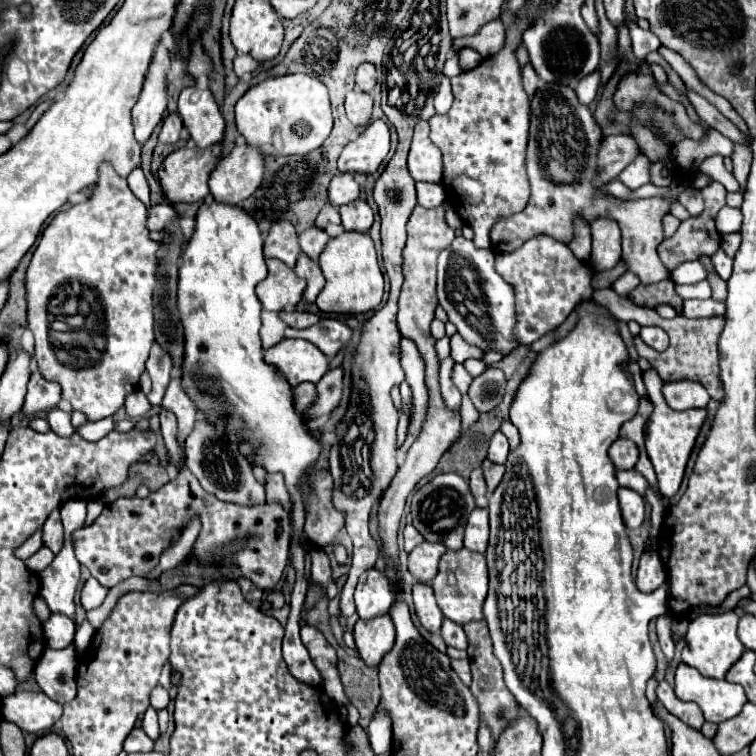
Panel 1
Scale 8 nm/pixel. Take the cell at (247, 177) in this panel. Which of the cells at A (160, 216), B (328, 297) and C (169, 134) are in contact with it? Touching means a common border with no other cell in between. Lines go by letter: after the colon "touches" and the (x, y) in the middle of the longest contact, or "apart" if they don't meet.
A: apart
B: apart
C: apart

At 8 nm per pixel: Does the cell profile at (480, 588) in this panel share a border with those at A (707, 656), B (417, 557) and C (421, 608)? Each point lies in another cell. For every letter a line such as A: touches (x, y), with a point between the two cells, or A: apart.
A: apart
B: touches (438, 565)
C: touches (436, 601)

